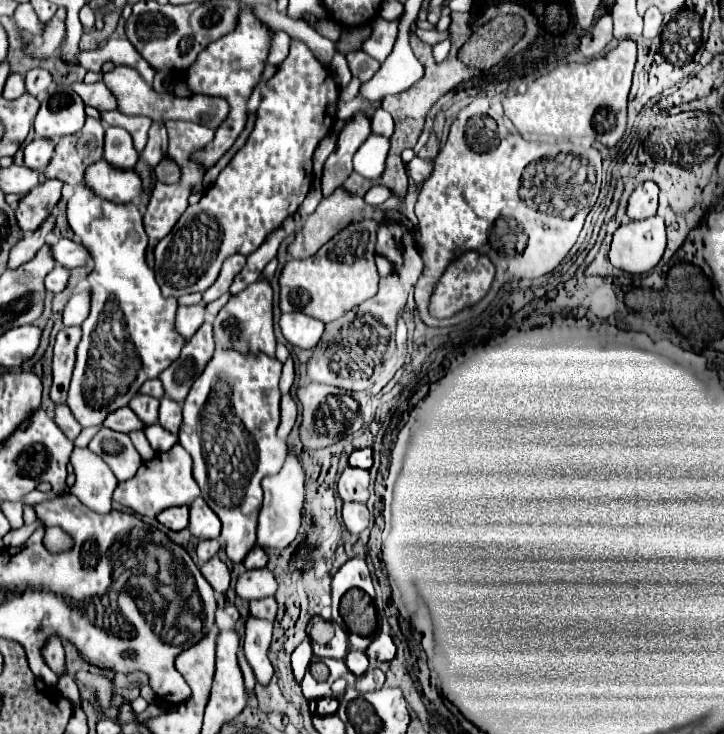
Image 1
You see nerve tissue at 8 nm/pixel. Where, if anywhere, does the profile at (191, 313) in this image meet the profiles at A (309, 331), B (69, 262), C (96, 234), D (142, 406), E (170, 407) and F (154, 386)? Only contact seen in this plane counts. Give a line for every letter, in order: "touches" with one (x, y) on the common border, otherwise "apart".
A: apart
B: apart
C: touches (175, 325)
D: apart
E: apart
F: apart

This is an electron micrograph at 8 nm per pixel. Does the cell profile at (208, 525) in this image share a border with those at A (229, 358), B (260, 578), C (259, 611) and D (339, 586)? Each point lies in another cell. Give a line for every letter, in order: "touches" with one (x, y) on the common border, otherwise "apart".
A: touches (213, 512)
B: apart
C: apart
D: apart

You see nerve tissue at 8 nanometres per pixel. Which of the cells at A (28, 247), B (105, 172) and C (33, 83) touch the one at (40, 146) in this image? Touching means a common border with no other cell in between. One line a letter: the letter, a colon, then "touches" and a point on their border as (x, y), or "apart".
A: apart
B: apart
C: apart

